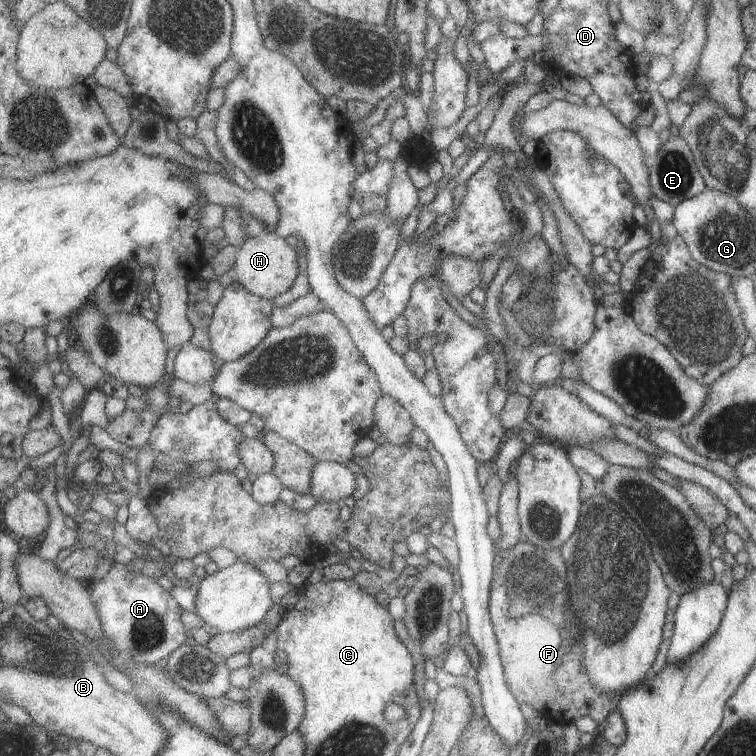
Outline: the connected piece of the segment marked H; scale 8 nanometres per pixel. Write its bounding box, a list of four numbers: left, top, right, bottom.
[234,230,299,299]

